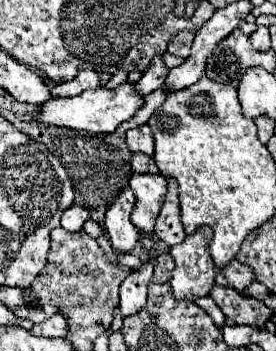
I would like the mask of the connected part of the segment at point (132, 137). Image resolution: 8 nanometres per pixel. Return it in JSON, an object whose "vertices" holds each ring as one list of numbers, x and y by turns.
{"vertices":[[147,124,137,126,133,130,127,130,127,146,131,152,143,152,147,156,153,156,153,134]]}

